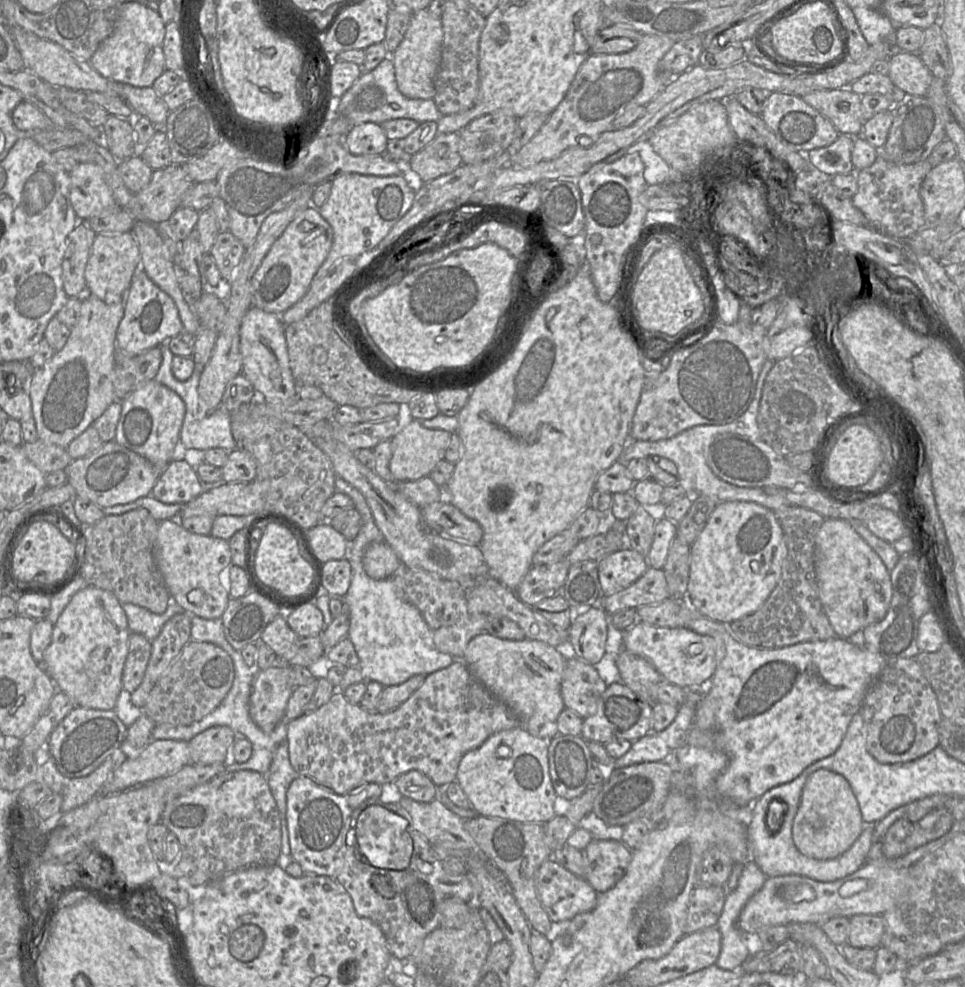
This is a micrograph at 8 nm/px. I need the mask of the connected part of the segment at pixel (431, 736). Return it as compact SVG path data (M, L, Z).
M455 660L450 666L429 674L423 684L398 708L388 713L378 711L368 711L359 704L353 704L347 700L343 691L336 690L331 699L319 709L304 713L301 717L288 722L287 743L288 754L293 769L299 776L307 777L319 784L329 788L338 795L345 795L358 786L365 786L369 783L383 785L395 781L400 775L411 770L417 770L426 775L438 787L443 788L456 780L458 766L462 757L470 750L480 747L493 734L521 726L519 719L513 711L500 699L489 692L481 682L479 682L466 663L462 660Z

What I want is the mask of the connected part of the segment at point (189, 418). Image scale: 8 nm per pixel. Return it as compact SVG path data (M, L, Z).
M162 343L159 347L162 352L162 362L154 380L176 392L186 406L186 413L180 431L180 451L185 449L205 452L211 448L222 448L229 452L235 450L237 445L231 430L231 413L223 408L222 404L216 410L209 410L199 397L198 385L204 367L195 366L191 377L185 382L180 382L172 373L172 360L174 357L172 351L167 343Z

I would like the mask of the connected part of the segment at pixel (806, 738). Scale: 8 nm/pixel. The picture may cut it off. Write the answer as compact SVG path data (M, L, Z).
M692 608L691 620L687 627L698 634L710 636L717 642L717 667L710 679L706 694L697 706L693 724L703 731L710 732L715 745L728 756L728 765L717 777L714 788L718 798L733 808L750 809L752 804L771 788L791 782L812 763L835 753L853 716L861 709L868 688L887 665L886 659L879 653L869 650L866 646L857 647L848 639L837 636L828 640L802 642L781 648L750 647L733 636L729 624L711 620L700 614L695 608Z

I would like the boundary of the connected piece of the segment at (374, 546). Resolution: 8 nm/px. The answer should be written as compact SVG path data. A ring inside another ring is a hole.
M385 541L373 542L367 547L363 566L367 575L375 580L392 577L403 567L394 549Z

